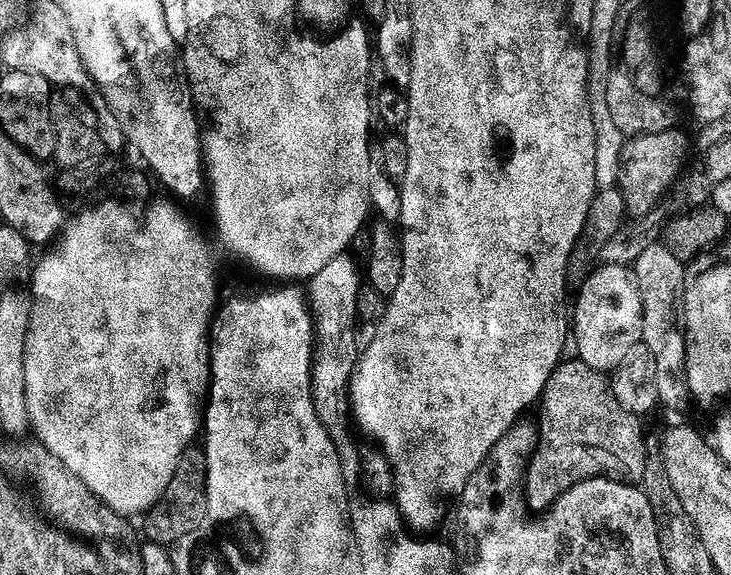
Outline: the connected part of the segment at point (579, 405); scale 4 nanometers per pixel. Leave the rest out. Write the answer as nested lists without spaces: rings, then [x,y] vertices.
[[[578,358],[568,359],[561,359],[557,364],[538,401],[540,420],[538,419],[536,449],[532,451],[526,469],[526,500],[536,510],[551,508],[556,497],[562,495],[567,488],[575,488],[578,482],[595,476],[606,476],[609,480],[625,482],[643,481],[644,467],[650,455],[650,449],[644,445],[644,432],[636,421],[639,419],[618,406],[609,377],[586,366],[586,362]]]

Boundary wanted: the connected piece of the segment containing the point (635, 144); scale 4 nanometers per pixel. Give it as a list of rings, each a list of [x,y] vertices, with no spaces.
[[[679,127],[665,128],[661,132],[632,134],[620,148],[620,169],[616,172],[624,211],[629,217],[645,216],[665,199],[668,187],[677,183],[680,167],[688,156],[688,140]]]

